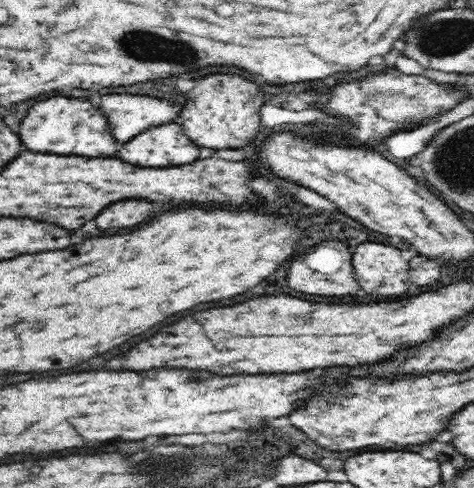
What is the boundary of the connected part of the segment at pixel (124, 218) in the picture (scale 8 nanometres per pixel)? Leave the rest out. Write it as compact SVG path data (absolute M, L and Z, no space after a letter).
M121 199L113 207L105 207L103 213L97 215L97 225L101 229L125 229L137 227L151 213L151 203L145 199Z

